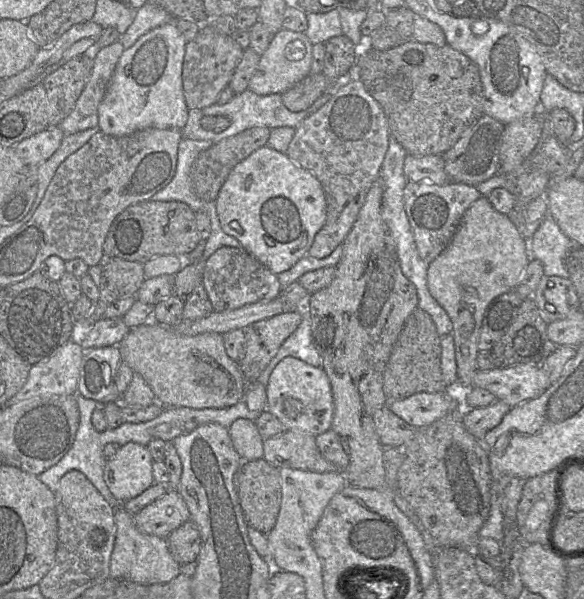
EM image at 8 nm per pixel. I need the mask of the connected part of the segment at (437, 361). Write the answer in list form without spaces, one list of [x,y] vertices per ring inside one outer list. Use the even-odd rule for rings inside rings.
[[[416,308],[407,317],[393,346],[383,373],[383,392],[387,401],[405,399],[427,392],[448,391],[441,373],[441,337],[430,315]]]

